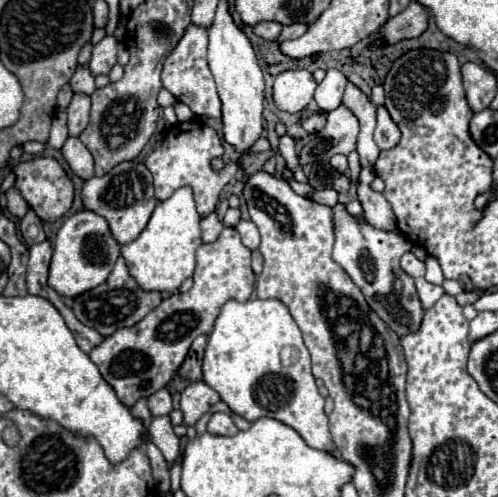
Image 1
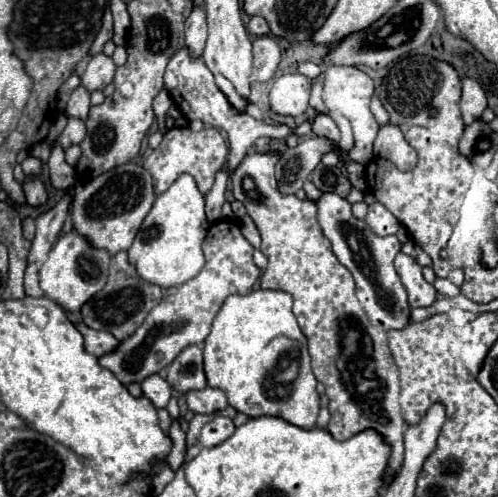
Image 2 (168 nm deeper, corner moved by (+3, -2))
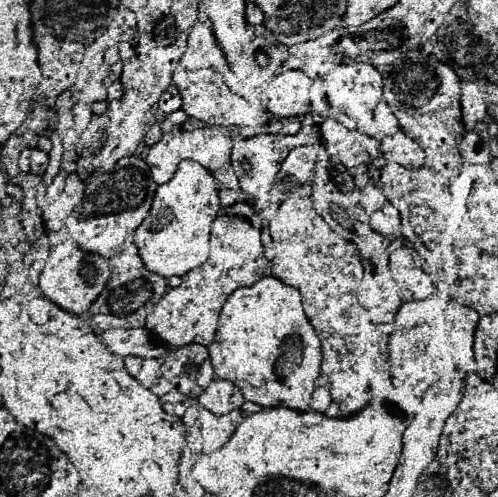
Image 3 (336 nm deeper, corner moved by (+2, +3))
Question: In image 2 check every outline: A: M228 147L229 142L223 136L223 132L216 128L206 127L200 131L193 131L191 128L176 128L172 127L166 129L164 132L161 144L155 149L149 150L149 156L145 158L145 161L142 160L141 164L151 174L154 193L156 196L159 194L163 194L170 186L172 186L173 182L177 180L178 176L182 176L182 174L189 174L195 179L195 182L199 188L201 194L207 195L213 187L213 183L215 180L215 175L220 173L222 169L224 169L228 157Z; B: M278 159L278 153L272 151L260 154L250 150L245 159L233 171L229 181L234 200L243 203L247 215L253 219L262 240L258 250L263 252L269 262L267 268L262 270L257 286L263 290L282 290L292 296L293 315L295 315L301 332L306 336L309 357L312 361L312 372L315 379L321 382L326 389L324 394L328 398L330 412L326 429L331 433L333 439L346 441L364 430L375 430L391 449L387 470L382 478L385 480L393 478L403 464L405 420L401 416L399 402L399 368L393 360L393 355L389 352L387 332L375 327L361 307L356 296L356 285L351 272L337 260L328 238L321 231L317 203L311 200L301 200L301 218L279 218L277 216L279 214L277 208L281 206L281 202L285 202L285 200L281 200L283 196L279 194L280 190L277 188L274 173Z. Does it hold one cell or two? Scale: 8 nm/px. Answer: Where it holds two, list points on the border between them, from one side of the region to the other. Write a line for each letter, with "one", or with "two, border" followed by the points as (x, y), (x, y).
A: one
B: one

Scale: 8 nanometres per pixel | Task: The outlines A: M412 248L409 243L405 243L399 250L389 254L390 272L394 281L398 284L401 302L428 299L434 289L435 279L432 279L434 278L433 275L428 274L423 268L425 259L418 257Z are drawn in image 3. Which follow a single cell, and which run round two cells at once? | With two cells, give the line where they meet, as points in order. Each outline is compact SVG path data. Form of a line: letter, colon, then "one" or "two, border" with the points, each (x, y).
A: one

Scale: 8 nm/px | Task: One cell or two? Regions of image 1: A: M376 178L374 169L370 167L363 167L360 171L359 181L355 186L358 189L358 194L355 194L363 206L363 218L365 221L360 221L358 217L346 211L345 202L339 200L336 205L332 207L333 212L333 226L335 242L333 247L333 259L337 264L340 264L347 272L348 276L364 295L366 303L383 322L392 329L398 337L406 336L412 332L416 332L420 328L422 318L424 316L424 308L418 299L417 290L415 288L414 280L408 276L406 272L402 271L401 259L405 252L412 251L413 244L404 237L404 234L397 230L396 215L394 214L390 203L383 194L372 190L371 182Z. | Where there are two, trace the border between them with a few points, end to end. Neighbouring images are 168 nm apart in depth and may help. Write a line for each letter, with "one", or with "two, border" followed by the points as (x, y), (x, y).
A: two, border (365, 220), (367, 223), (380, 229), (396, 230)

